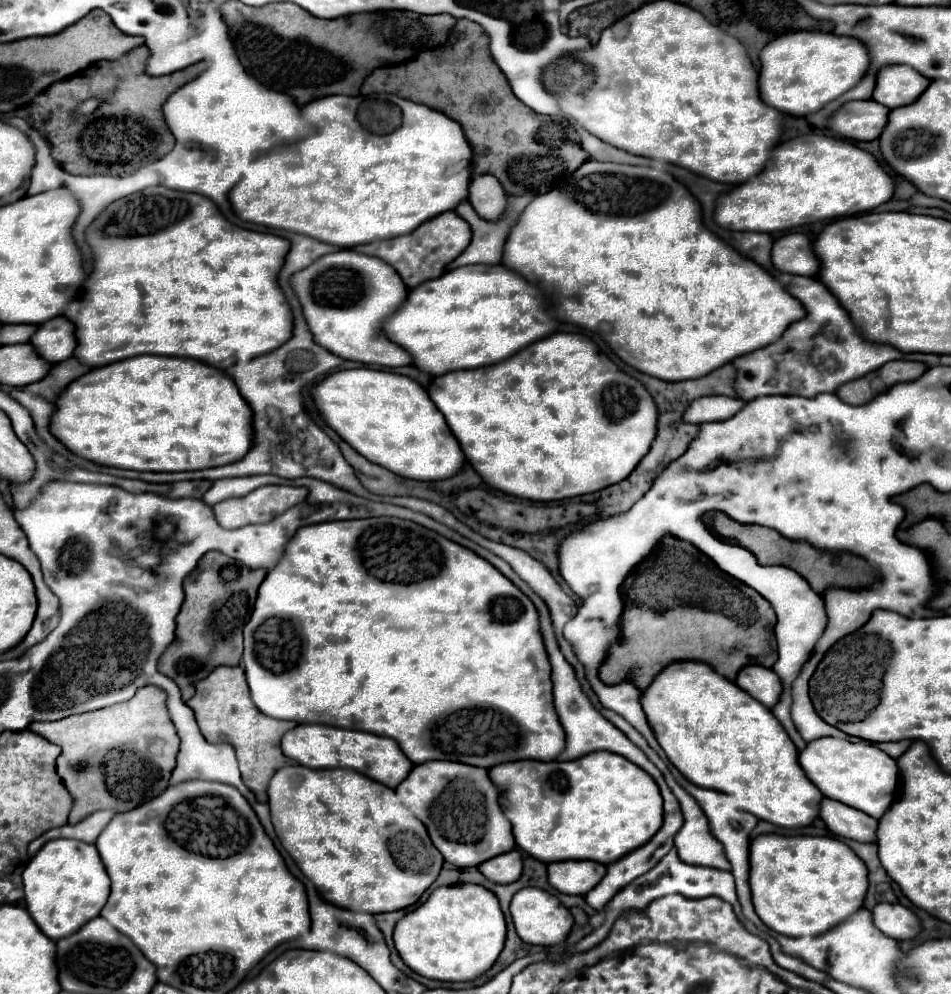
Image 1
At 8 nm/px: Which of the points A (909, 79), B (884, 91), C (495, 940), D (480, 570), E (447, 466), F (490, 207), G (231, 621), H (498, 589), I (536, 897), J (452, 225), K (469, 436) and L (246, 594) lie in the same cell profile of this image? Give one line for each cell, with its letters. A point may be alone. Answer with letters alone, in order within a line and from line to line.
A B
C
D H
E
F
G L
I
J
K

